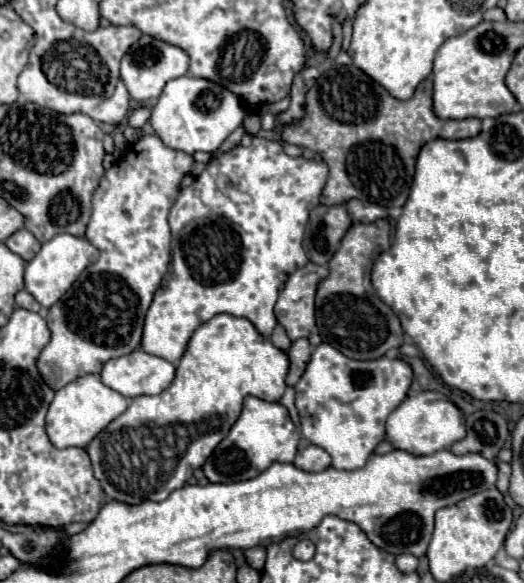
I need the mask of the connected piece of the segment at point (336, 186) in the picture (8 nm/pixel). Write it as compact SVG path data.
M354 64L350 66L332 66L318 78L316 86L306 94L306 118L296 126L282 126L282 138L288 144L296 144L300 148L308 148L324 158L324 162L330 168L328 182L322 190L322 204L334 206L344 204L346 200L358 198L362 202L382 204L384 208L402 208L412 176L414 176L414 160L420 152L420 148L434 138L470 138L480 132L480 120L478 118L466 118L466 120L442 120L434 114L432 108L432 76L428 76L418 88L414 98L410 100L398 100L392 98L378 82L374 82L370 76L366 76L360 68Z

